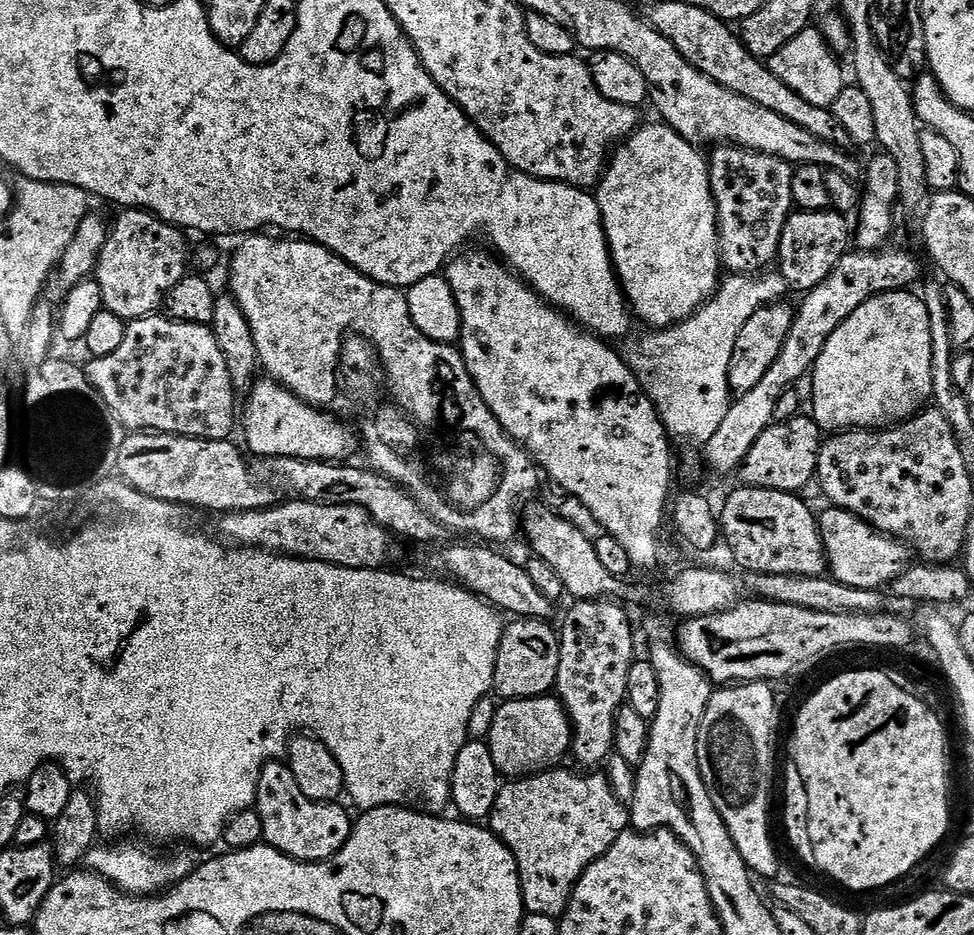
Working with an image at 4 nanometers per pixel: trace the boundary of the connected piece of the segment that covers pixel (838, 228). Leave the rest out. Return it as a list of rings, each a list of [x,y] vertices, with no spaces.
[[[835,210],[822,212],[793,211],[784,223],[780,239],[778,271],[786,278],[793,293],[803,294],[816,288],[835,270],[836,264],[850,248],[850,224]]]

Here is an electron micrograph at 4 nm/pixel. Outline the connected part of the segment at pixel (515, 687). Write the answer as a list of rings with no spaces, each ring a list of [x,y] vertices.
[[[513,619],[505,627],[494,662],[492,686],[501,701],[547,696],[556,687],[560,661],[560,637],[547,620]]]

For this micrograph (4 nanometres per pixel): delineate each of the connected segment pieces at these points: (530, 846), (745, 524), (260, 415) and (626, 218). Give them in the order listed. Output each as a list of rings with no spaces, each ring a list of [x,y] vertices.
[[[557,766],[536,776],[526,776],[505,783],[494,802],[490,817],[490,831],[500,837],[516,859],[522,898],[525,909],[533,916],[559,918],[568,909],[572,891],[582,874],[593,864],[622,833],[630,828],[630,808],[616,797],[612,784],[603,776],[603,771],[571,772],[565,766]]]
[[[739,486],[740,488],[733,487],[729,491],[726,498],[725,509],[719,518],[719,531],[722,533],[722,540],[727,544],[728,548],[733,551],[733,558],[737,565],[744,567],[745,573],[757,573],[762,574],[780,574],[786,576],[823,576],[826,572],[826,557],[824,554],[824,540],[820,537],[820,528],[818,525],[818,516],[814,511],[811,512],[806,505],[800,501],[799,495],[790,492],[779,492],[778,490],[766,490],[765,488],[749,488],[747,486]]]
[[[257,383],[247,397],[248,409],[242,412],[242,432],[248,443],[247,451],[268,458],[344,462],[356,452],[356,436],[347,428],[347,423],[337,417],[305,404],[293,392],[275,383]]]
[[[655,123],[637,128],[615,149],[594,192],[620,287],[635,315],[640,315],[652,330],[682,323],[712,299],[722,276],[716,199],[712,197],[707,163],[702,162],[702,156],[700,160],[701,149],[682,139],[667,124]]]

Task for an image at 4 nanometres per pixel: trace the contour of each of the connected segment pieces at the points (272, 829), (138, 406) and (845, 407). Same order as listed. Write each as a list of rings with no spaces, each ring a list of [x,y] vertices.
[[[287,763],[267,764],[260,772],[254,809],[262,820],[263,843],[269,844],[291,860],[320,864],[338,854],[342,846],[346,846],[354,820],[353,817],[348,817],[348,812],[342,805],[340,802],[319,804],[306,798],[298,782],[294,782],[294,774],[288,769]]]
[[[164,314],[144,316],[136,320],[132,336],[126,336],[128,340],[122,338],[118,350],[108,357],[88,360],[88,383],[116,415],[121,429],[129,433],[165,432],[167,436],[189,436],[199,440],[229,439],[233,435],[231,432],[238,428],[238,393],[231,384],[226,350],[220,345],[221,337],[216,337],[212,330],[207,324],[187,324],[170,320]]]
[[[905,290],[902,292],[884,292],[881,296],[870,298],[838,330],[834,330],[828,339],[826,349],[826,364],[828,360],[828,392],[816,392],[812,396],[811,415],[814,417],[821,429],[835,434],[841,430],[883,430],[889,426],[895,426],[904,423],[905,420],[911,420],[925,407],[924,403],[932,400],[932,343],[930,342],[930,314],[926,310],[923,299],[919,295],[915,296],[915,291]]]

